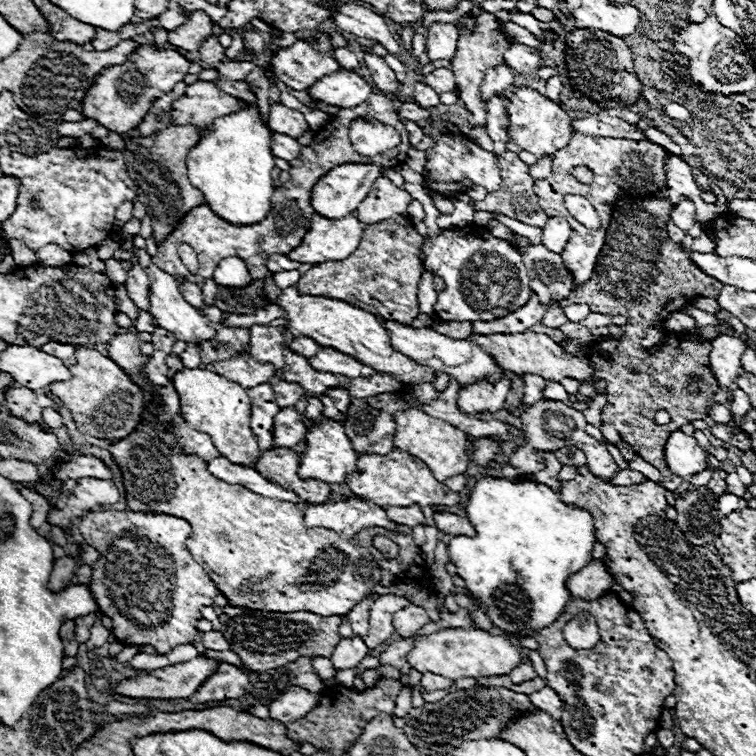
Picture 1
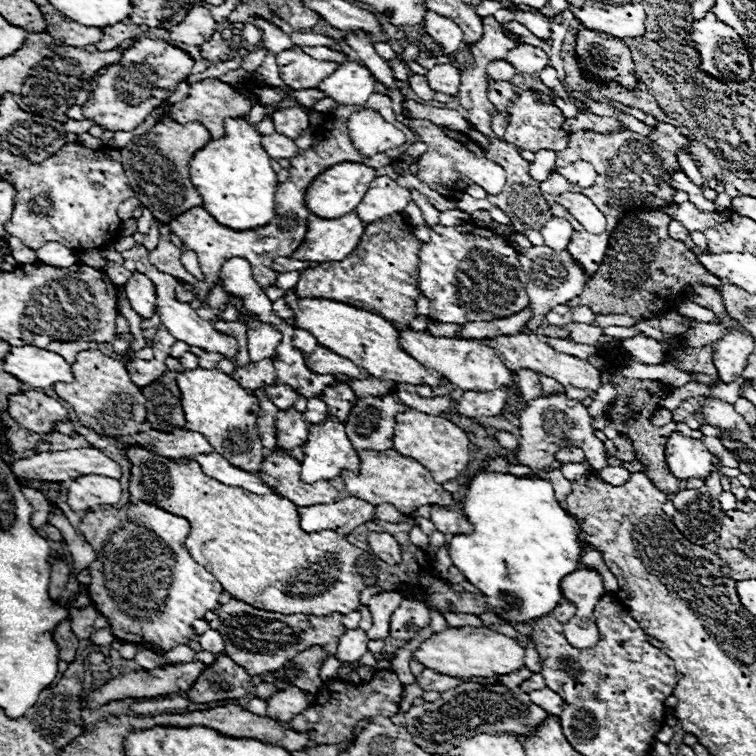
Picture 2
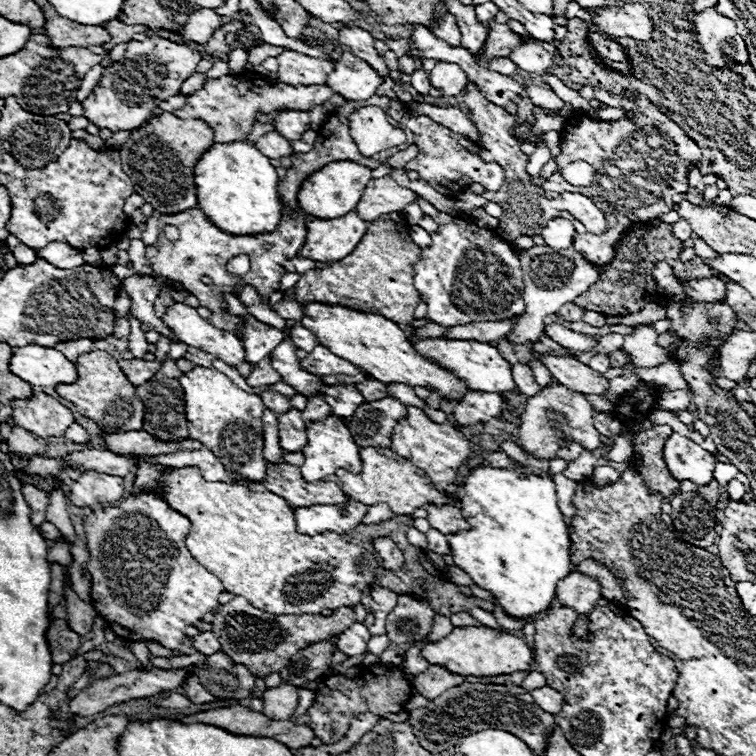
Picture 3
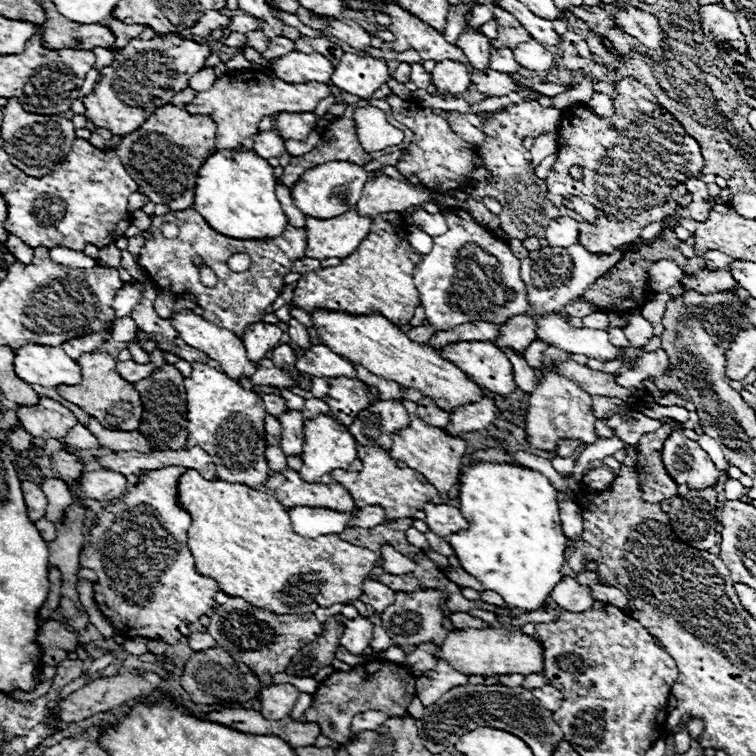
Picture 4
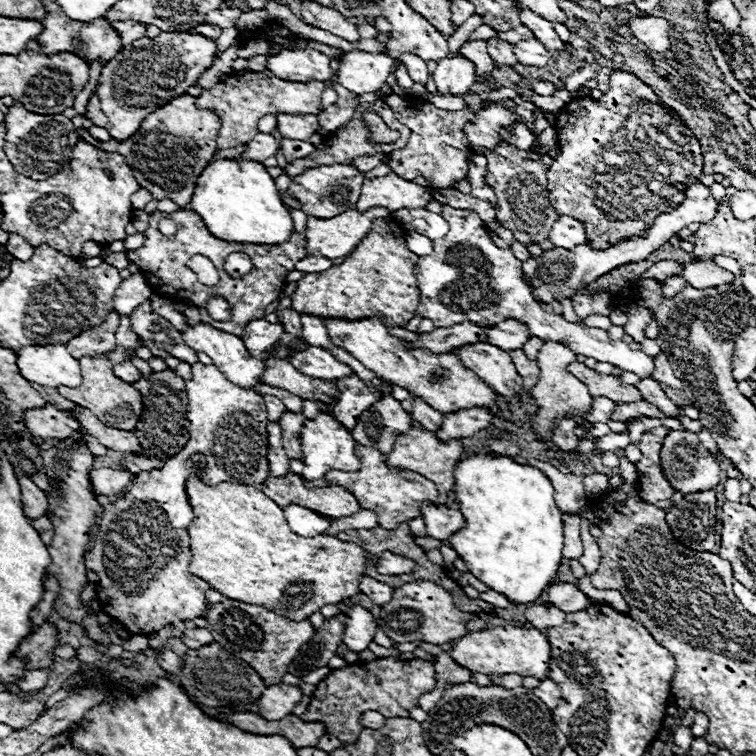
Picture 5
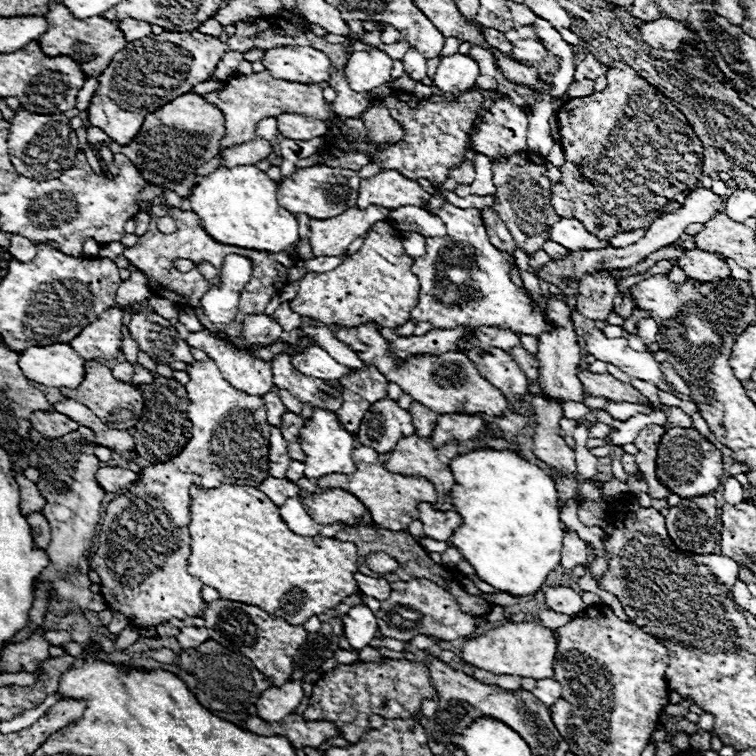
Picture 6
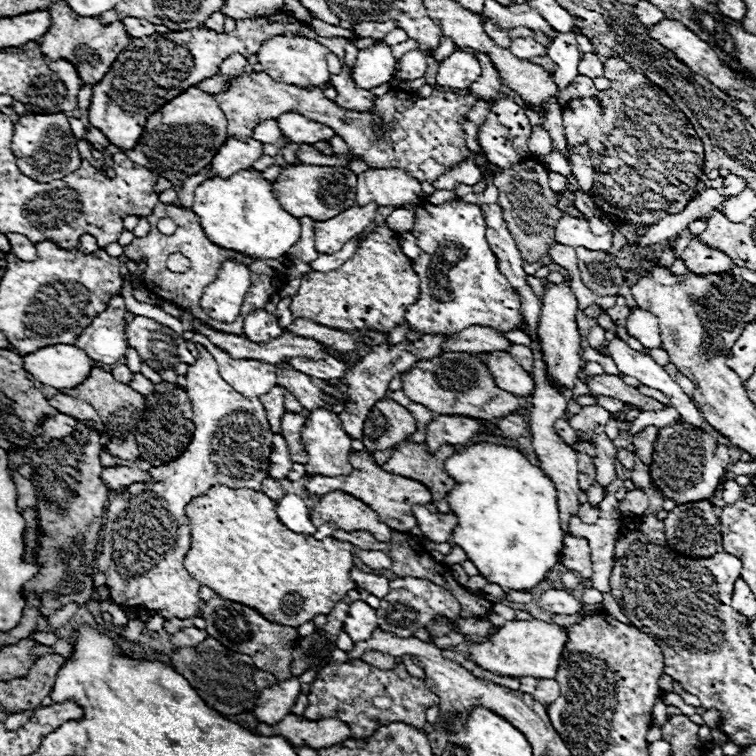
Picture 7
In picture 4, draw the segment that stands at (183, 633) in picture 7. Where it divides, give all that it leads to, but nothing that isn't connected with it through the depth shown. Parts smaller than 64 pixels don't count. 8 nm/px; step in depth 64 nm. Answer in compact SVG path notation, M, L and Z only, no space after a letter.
M192 632L190 636L188 636L188 646L192 648L192 650L208 650L208 648L212 648L212 646L216 646L216 640L208 634L208 632Z

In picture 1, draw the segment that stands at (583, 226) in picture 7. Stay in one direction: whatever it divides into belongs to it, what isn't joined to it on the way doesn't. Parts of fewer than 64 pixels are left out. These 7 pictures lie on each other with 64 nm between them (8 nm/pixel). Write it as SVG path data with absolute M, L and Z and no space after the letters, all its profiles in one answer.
M550 218L548 224L542 228L542 244L552 252L562 252L570 240L570 234L572 228L566 218Z

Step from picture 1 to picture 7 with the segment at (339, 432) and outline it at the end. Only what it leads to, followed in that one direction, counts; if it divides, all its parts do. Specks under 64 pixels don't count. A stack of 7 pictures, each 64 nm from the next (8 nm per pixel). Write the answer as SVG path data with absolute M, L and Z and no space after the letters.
M316 408L310 412L306 418L306 424L302 428L302 440L304 440L304 450L308 452L308 464L306 464L306 474L324 474L324 476L346 476L352 472L352 466L348 464L350 456L350 442L352 438L342 430L338 414Z

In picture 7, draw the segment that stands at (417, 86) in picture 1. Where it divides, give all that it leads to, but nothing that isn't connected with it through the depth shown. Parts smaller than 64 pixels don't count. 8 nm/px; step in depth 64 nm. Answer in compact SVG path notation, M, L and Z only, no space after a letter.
M410 50L398 60L398 66L400 66L400 70L393 75L390 83L422 78L426 72L426 56L420 50Z

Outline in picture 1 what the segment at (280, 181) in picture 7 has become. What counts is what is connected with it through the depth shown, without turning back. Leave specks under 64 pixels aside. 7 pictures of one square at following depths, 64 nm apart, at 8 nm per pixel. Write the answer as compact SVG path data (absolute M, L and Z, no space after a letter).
M373 164L340 165L330 170L326 178L318 180L318 186L312 190L310 204L324 218L344 218L368 196L378 176L382 176L380 168Z

